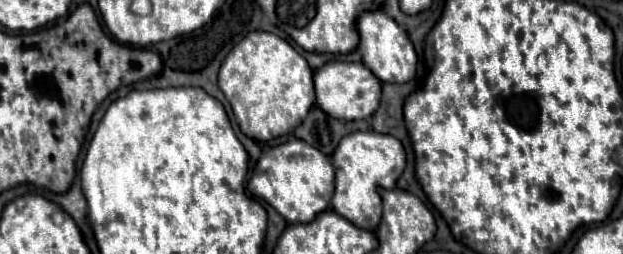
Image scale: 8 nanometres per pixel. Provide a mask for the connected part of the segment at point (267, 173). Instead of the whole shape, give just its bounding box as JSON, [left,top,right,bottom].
[248,138,334,222]

